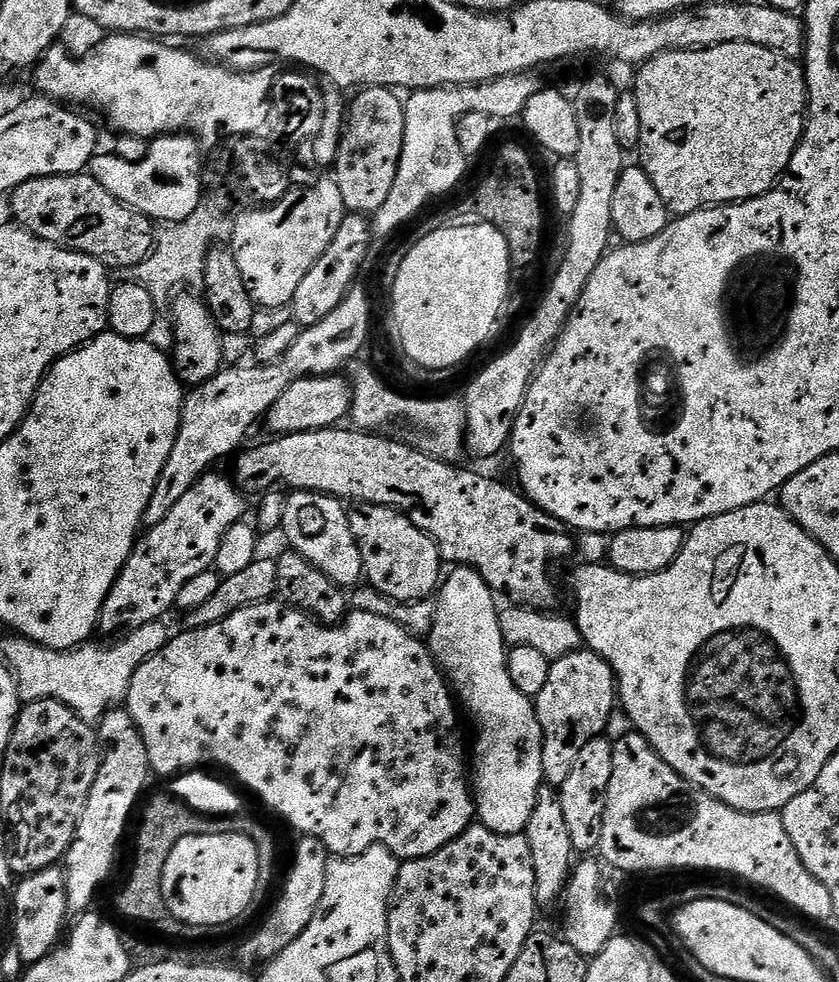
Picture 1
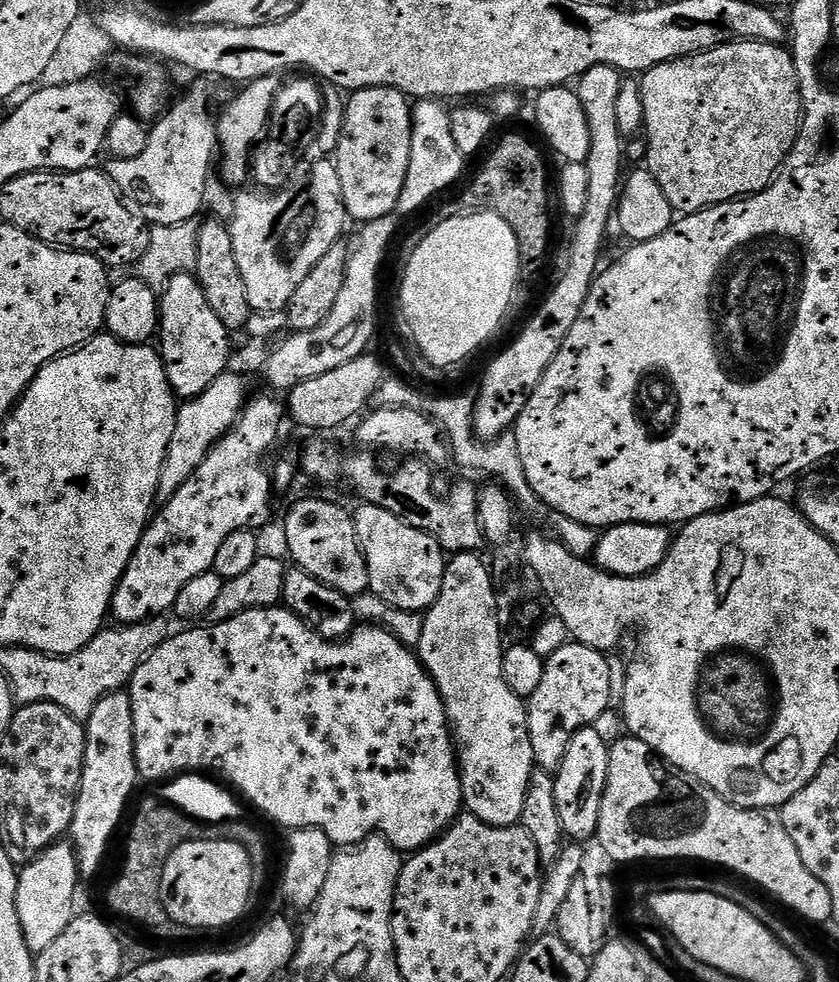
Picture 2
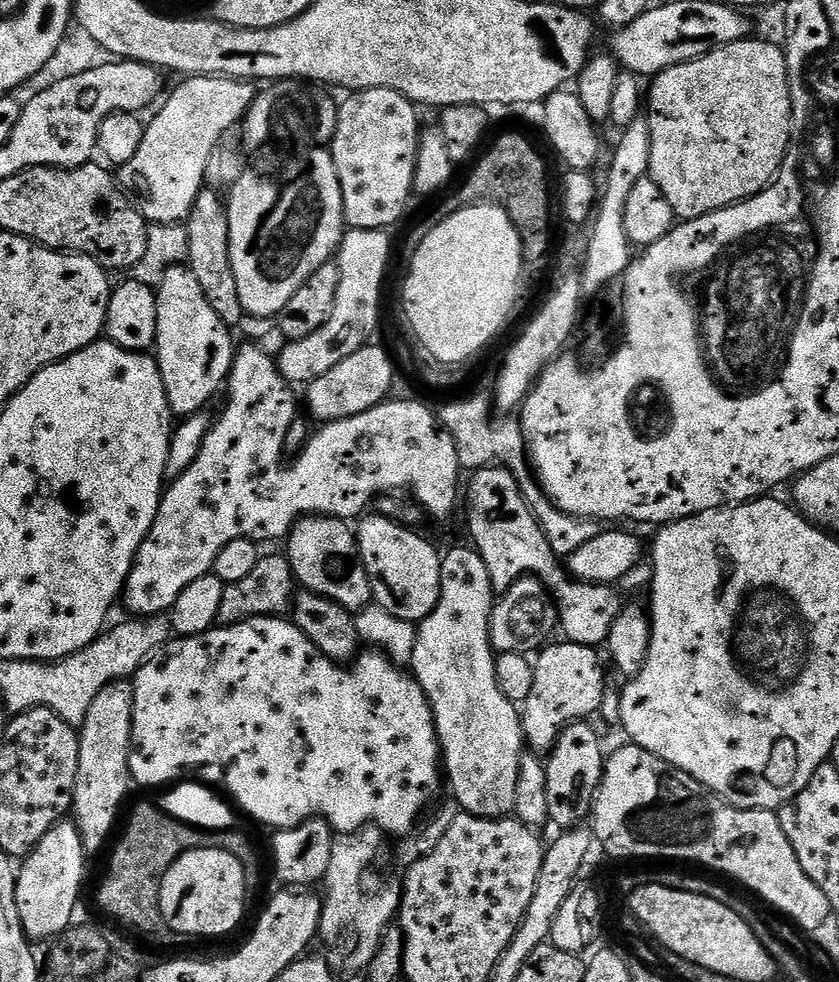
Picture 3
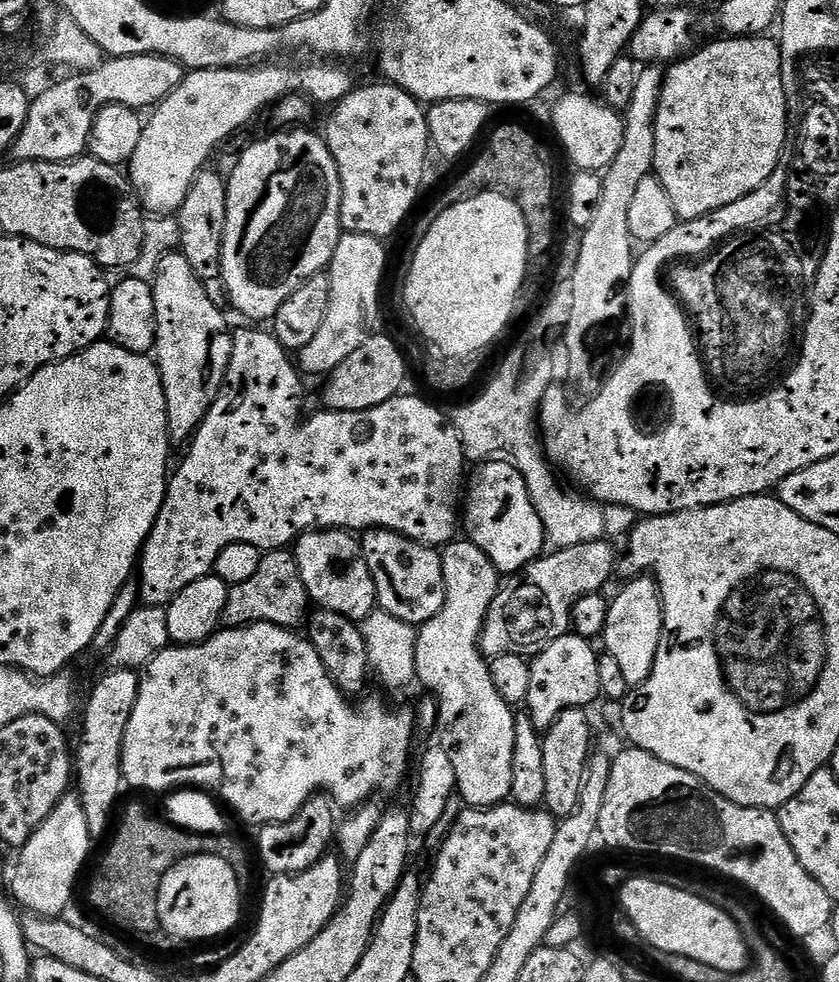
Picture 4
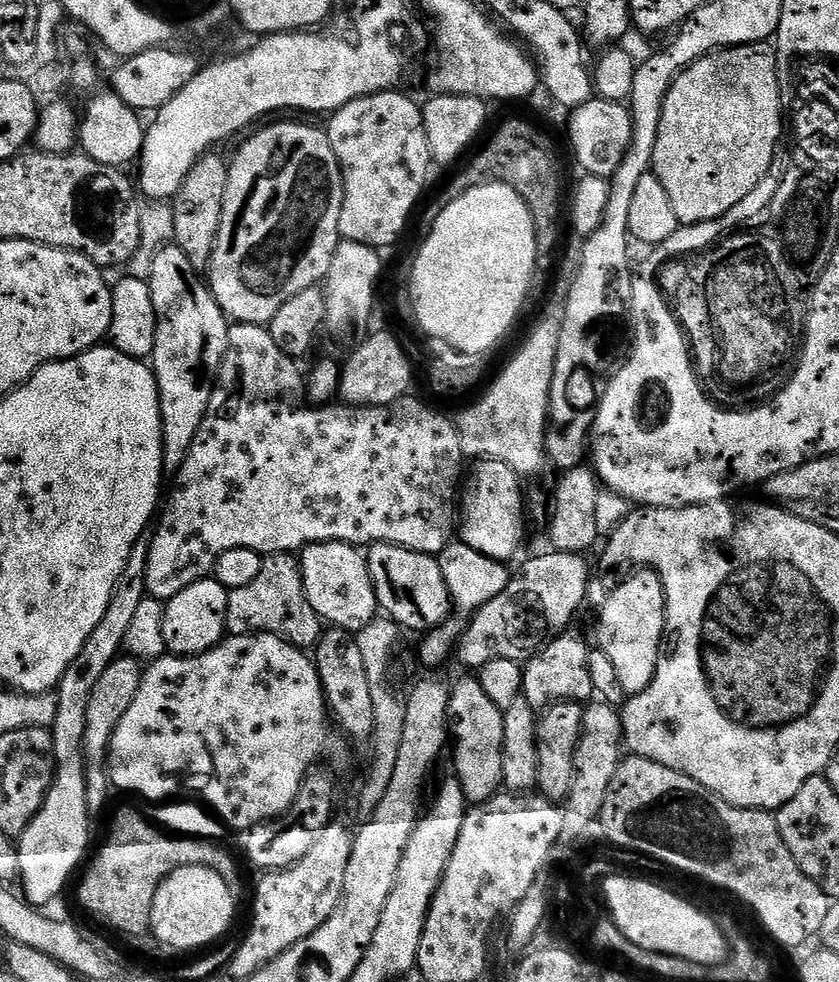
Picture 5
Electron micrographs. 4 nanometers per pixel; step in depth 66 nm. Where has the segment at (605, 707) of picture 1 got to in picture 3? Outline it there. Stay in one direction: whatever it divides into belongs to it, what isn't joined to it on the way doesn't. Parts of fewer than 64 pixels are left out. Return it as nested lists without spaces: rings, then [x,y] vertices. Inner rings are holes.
[[[567,642],[549,643],[540,649],[535,657],[534,687],[530,689],[530,698],[522,705],[520,725],[524,728],[527,747],[536,754],[551,753],[553,746],[569,724],[587,721],[604,704],[604,668],[600,665],[600,656],[595,647],[587,644],[569,644]]]

